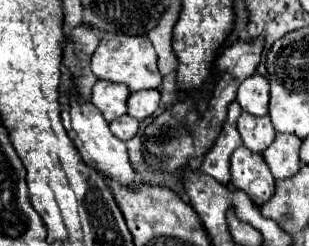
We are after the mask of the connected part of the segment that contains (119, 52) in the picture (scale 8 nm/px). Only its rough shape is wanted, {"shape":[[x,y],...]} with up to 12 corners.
{"shape":[[108,32],[92,54],[100,80],[130,92],[162,84],[148,36]]}

